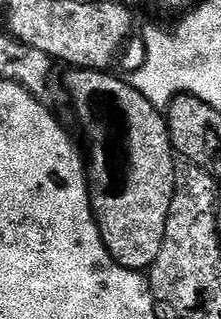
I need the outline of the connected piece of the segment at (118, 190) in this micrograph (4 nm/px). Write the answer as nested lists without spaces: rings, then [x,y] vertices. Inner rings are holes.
[[[71,68],[66,77],[66,93],[74,100],[86,129],[90,132],[88,149],[88,176],[90,202],[94,218],[100,227],[100,235],[116,263],[120,267],[148,271],[160,255],[160,243],[164,243],[164,227],[168,227],[168,211],[172,207],[172,195],[176,187],[176,154],[170,142],[170,132],[165,116],[129,80],[113,77],[113,72],[97,69]]]

